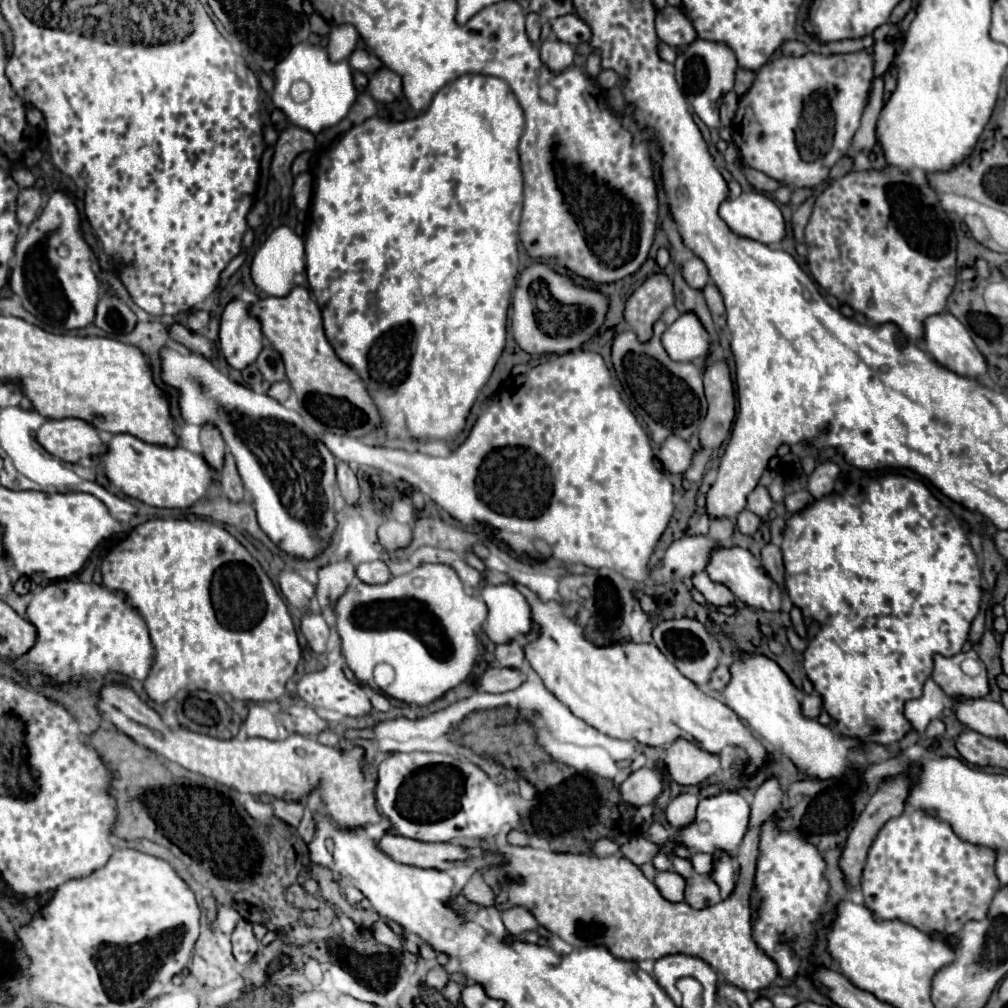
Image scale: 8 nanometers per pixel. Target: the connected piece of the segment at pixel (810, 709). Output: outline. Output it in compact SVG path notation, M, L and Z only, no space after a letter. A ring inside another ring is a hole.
M808 694L808 696L804 696L802 702L800 702L800 706L802 706L802 714L804 714L806 718L810 718L810 720L818 718L820 712L822 712L820 696L816 696L816 694Z

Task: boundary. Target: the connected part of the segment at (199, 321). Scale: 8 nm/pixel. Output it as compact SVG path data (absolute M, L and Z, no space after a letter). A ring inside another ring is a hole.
M200 310L200 312L196 312L196 314L192 314L192 316L188 318L188 326L190 326L194 332L200 332L200 330L206 328L208 324L210 324L210 314L204 312L204 310Z

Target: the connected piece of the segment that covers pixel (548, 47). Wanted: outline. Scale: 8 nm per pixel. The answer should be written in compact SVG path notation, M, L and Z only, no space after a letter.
M544 40L540 44L540 56L552 68L554 72L560 72L562 68L568 68L574 58L574 50L570 44L562 40Z

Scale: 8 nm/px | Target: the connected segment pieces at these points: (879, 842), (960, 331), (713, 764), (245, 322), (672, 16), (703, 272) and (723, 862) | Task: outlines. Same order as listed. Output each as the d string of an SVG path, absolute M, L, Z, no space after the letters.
M912 808L906 812L910 814L888 820L870 846L860 880L866 908L874 912L876 920L902 920L922 932L940 932L948 936L960 932L970 920L984 920L994 894L1002 888L994 872L996 852L988 846L958 838L952 826L940 820L934 810Z
M948 312L932 314L924 322L924 348L930 356L960 372L960 376L980 376L986 374L986 360L974 346L968 330Z
M678 738L666 754L666 772L678 784L700 784L720 770L720 756L700 750L692 742Z
M232 300L224 308L220 318L220 350L236 370L244 370L252 364L262 350L260 322L242 300Z
M664 6L656 14L656 34L672 48L684 48L696 40L696 30L684 12L676 6Z
M698 256L690 258L688 262L684 262L682 274L684 274L684 280L686 280L692 288L698 288L698 290L702 290L704 284L708 284L708 278L710 278L706 264L704 264Z
M716 852L714 854L714 866L712 866L712 880L720 888L722 900L730 898L734 894L736 882L738 882L738 868L734 864L734 854L732 852Z

